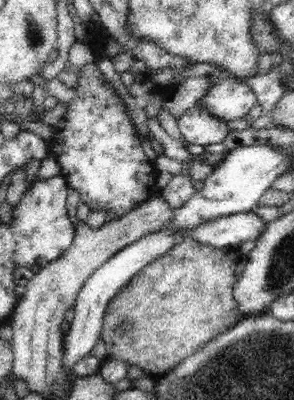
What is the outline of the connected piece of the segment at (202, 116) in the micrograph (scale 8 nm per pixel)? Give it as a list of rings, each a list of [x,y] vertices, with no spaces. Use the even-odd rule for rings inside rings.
[[[197,103],[185,112],[178,119],[178,127],[188,144],[218,144],[230,132],[228,124],[210,115]]]

